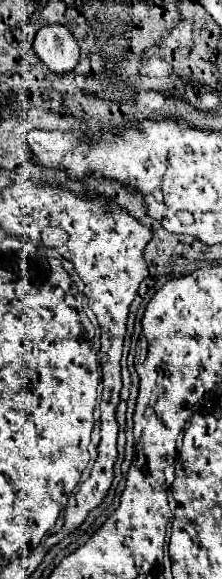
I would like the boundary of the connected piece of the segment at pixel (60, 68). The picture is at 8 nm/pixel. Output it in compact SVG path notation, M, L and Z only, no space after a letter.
M42 26L34 40L34 52L56 74L66 74L78 64L78 44L64 26Z

